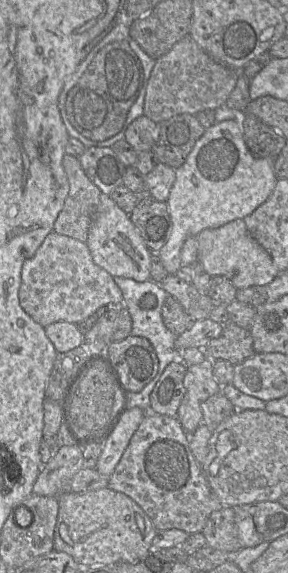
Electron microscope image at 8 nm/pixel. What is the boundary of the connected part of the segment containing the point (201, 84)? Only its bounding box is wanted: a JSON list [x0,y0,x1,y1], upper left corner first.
[144,35,237,123]

